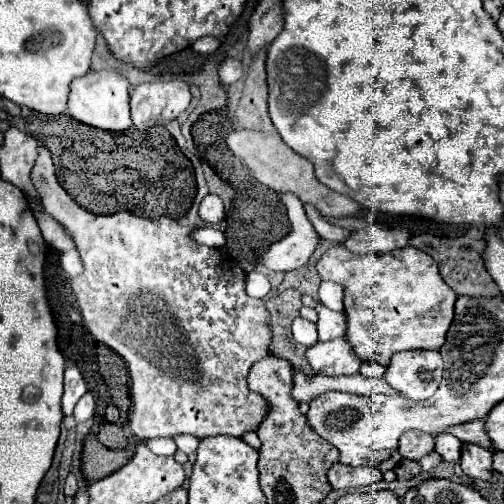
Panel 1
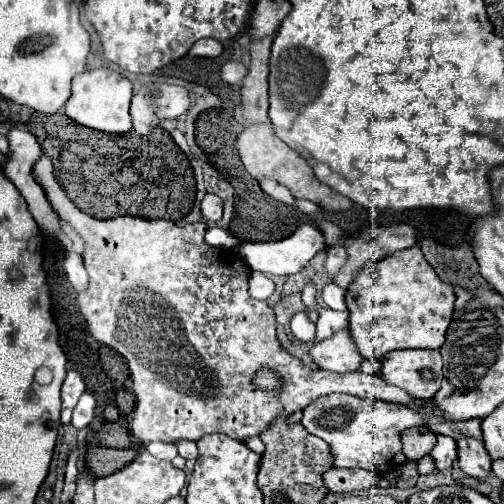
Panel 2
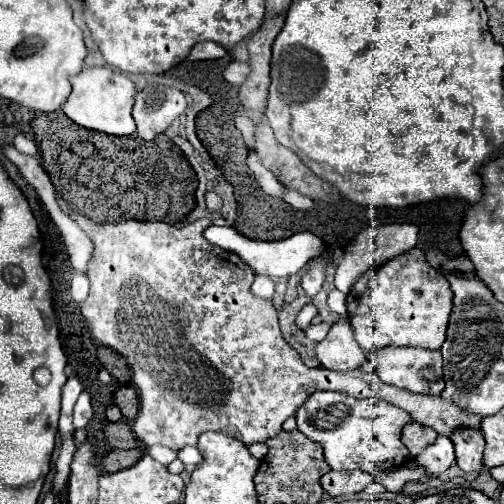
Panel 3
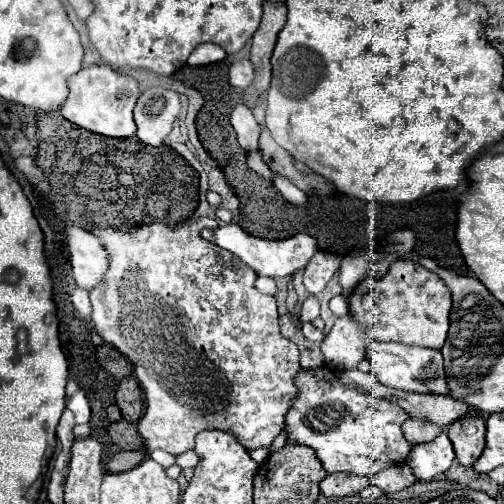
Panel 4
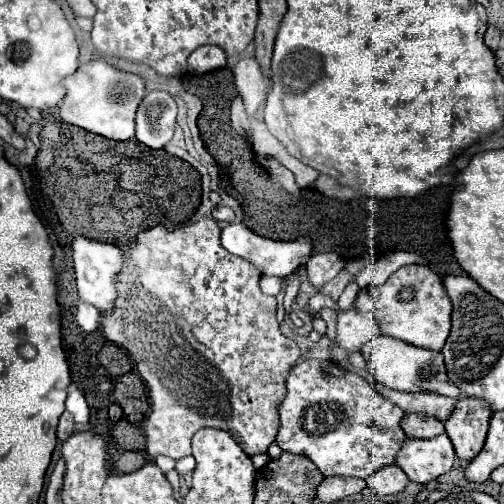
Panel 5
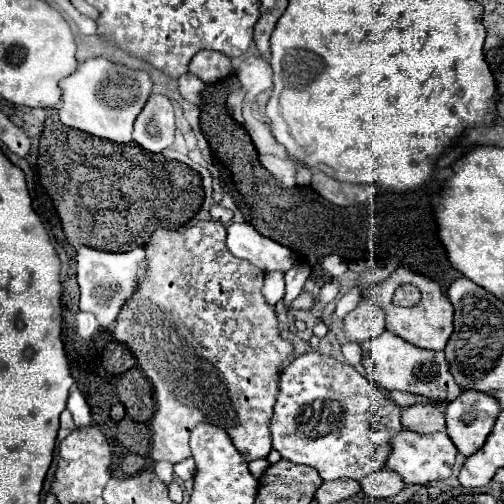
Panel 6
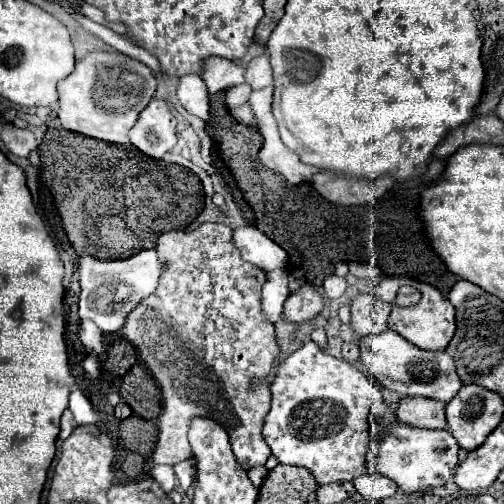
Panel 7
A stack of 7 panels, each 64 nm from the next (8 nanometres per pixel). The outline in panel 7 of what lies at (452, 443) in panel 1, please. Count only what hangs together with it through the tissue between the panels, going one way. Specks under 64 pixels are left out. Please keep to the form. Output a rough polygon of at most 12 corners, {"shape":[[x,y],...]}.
{"shape":[[370,416],[372,474],[404,494],[450,480],[460,446],[448,430]]}

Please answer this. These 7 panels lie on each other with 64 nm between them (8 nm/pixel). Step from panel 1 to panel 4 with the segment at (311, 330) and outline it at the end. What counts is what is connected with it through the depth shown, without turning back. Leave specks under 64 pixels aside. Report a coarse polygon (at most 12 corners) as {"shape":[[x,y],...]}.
{"shape":[[316,296],[304,300],[300,322],[312,322],[320,314]]}

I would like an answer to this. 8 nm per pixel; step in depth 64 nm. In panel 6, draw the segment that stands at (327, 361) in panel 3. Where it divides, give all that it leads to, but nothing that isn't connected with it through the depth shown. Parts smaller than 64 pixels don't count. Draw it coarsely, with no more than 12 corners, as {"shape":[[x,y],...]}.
{"shape":[[370,300],[344,318],[350,342],[362,344],[386,330],[384,310]]}

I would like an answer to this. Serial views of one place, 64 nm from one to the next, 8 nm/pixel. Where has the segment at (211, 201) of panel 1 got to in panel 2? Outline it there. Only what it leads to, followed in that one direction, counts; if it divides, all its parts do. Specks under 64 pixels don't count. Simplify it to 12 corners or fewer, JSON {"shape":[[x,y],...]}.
{"shape":[[206,194],[202,214],[208,224],[222,218],[222,200]]}

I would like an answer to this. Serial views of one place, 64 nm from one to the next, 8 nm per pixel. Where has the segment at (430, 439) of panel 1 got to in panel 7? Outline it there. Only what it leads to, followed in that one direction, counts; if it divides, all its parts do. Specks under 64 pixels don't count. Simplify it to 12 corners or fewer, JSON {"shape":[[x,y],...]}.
{"shape":[[404,396],[396,418],[418,428],[446,428],[444,404]]}

